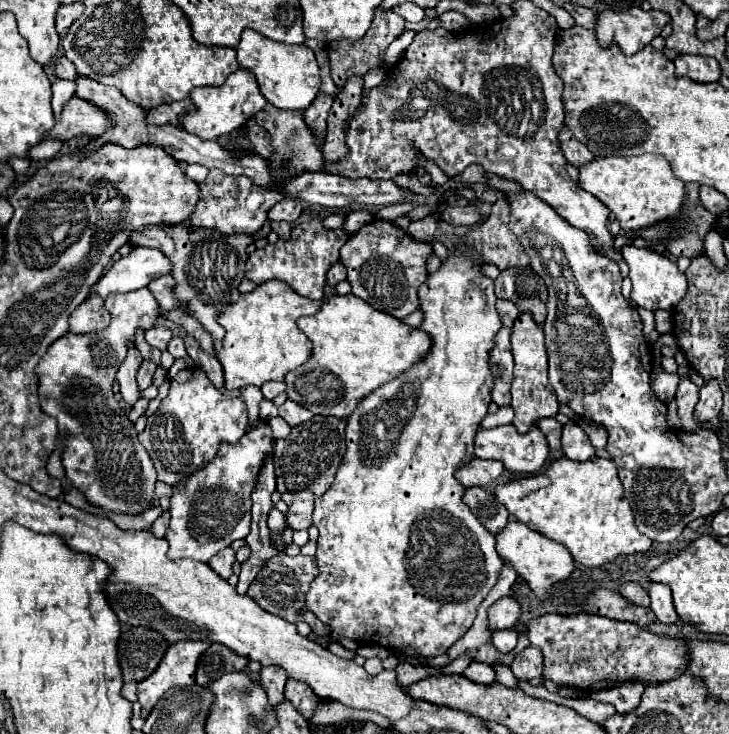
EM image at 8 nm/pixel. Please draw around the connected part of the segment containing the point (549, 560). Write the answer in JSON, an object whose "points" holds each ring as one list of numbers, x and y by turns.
{"points":[[517,520,509,522,501,532,497,532,495,540,497,540,497,554,501,556,501,560,511,568,515,568,519,578,523,578,539,598,543,598,543,594,551,588,551,584,567,580,575,570,575,562,563,544,549,540,547,536,541,536,539,532,527,528]]}

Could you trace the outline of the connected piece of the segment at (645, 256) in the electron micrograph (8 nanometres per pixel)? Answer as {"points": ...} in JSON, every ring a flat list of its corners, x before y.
{"points":[[623,246,621,254,625,258,625,262,629,264,629,278,633,282,633,290,631,290,631,298,639,308,647,308,647,310,673,310,679,300,685,296,687,290,687,278,683,272,679,272,677,264,671,262,667,256,653,252,649,248,637,248,637,246]]}

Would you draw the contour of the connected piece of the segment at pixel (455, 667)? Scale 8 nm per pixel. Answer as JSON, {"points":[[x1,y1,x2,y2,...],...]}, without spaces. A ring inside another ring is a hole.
{"points":[[461,656,461,658,457,658,457,660,453,660,451,664,447,664,447,666,443,666,439,672,437,672,437,676,441,676,441,674,447,674,447,676,451,676,451,674,461,674,465,668,469,666,469,662,467,662,467,658,465,656]]}

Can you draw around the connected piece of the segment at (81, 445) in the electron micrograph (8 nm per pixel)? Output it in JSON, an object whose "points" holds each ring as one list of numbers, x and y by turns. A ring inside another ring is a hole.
{"points":[[147,288,111,294,105,298,105,308,111,314,111,324,105,330,79,336,67,332,49,346,49,352,37,366,39,400,43,412,59,422,59,432,69,436,63,466,73,486,97,506,123,514,139,514,153,506,157,472,147,450,137,440,133,422,125,410,119,410,113,398,113,380,127,356,129,342,135,340,137,328,153,328,161,314,157,300]]}

